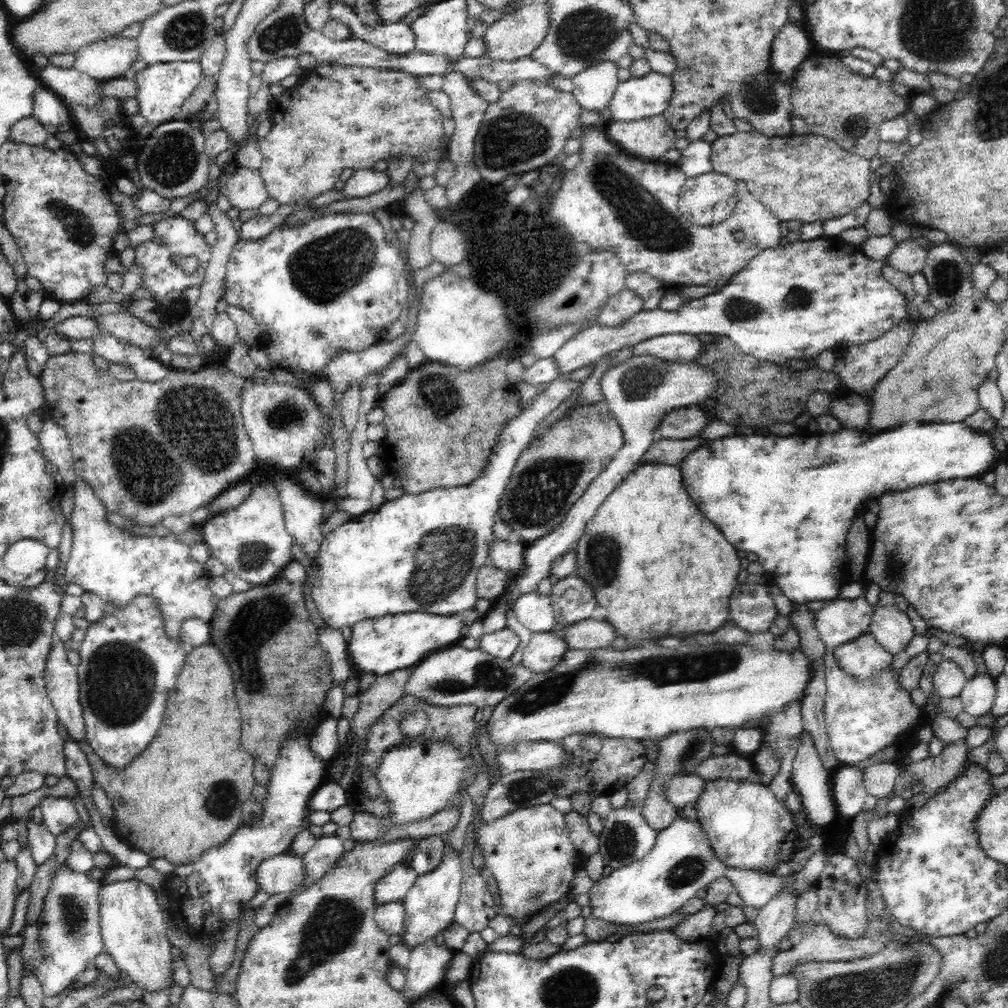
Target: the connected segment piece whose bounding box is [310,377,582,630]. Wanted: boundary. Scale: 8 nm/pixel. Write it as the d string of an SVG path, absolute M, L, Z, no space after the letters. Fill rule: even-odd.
M559 377L557 380L550 382L547 390L542 392L542 394L536 395L534 400L532 400L532 404L530 404L530 406L526 405L521 415L516 416L516 418L508 422L504 428L504 432L500 434L496 446L492 448L492 455L488 460L486 470L476 481L463 487L431 490L428 492L421 492L417 495L405 492L402 496L392 499L391 501L386 500L386 502L377 509L352 517L346 524L337 525L336 528L330 529L329 532L323 536L319 556L313 562L315 582L313 583L312 590L310 590L310 596L314 599L318 607L318 613L322 616L322 619L325 620L327 626L335 628L336 630L346 628L346 626L352 629L352 626L354 626L357 621L368 620L372 617L393 616L410 612L424 612L434 616L456 616L462 614L466 610L474 609L474 604L476 604L476 600L478 600L478 570L482 568L482 566L488 564L487 549L494 537L494 517L497 515L500 499L503 498L503 494L507 490L507 484L510 482L510 476L512 476L512 472L516 466L518 455L523 452L527 444L533 439L534 430L536 430L536 426L538 426L542 418L546 418L548 414L556 410L568 396L572 396L574 392L581 390L580 386L582 386L582 381L576 383L576 381L564 380L564 378Z

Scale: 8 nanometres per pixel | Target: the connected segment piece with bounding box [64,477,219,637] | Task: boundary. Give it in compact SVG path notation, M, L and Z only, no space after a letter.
M78 477L74 484L74 512L69 520L72 546L65 574L69 584L98 594L106 604L126 608L137 593L150 593L160 602L168 635L180 636L184 621L200 619L209 623L217 610L219 598L209 589L211 575L204 565L192 558L190 547L176 541L172 535L132 536L114 524L106 524L106 505L94 489Z

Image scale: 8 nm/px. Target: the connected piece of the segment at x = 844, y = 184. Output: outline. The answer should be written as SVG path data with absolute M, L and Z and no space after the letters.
M755 130L752 132L736 132L731 136L719 137L711 143L712 152L709 162L712 170L721 175L729 176L739 185L744 183L756 200L759 200L774 216L783 220L800 220L802 224L820 222L831 218L840 218L862 202L866 202L870 190L870 160L840 148L832 138L819 136L819 134L789 134L780 138L768 138Z

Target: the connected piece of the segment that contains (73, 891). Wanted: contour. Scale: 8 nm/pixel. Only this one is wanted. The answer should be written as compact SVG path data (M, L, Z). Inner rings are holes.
M65 864L54 874L37 922L39 946L45 958L36 975L45 996L66 990L98 954L105 952L99 923L101 886L100 881L90 879L86 873L76 873Z

